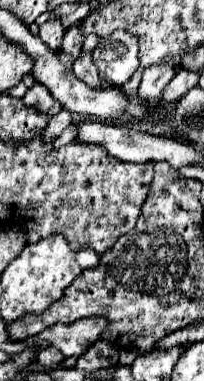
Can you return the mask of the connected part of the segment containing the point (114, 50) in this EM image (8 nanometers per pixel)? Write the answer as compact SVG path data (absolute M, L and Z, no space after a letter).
M114 31L100 37L92 51L92 61L98 65L100 77L114 87L122 87L138 69L138 39L126 31Z

